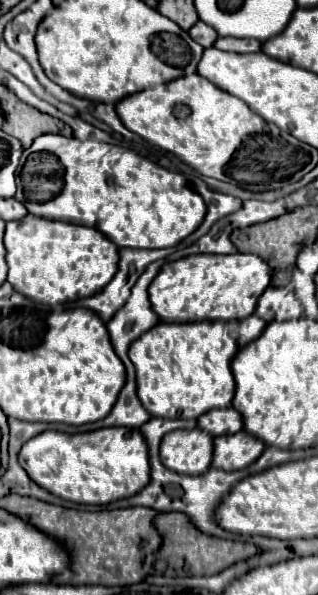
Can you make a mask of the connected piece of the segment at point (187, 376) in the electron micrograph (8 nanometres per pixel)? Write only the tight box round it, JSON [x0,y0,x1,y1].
[129,315,265,419]

